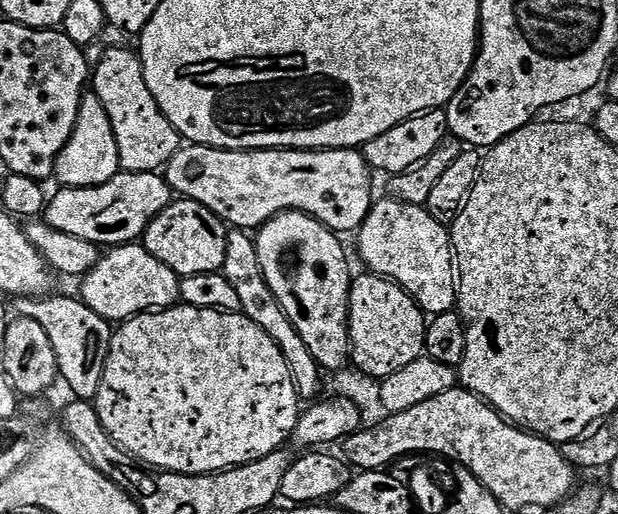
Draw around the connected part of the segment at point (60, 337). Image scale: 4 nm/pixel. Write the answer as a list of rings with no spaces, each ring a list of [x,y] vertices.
[[[75,295],[51,296],[21,299],[19,315],[40,322],[49,334],[50,342],[54,346],[54,354],[57,356],[56,366],[59,375],[64,375],[69,390],[73,392],[71,395],[85,402],[95,401],[102,386],[102,374],[110,350],[113,325],[98,314],[94,314],[94,310],[90,310],[90,306],[86,306],[84,301]]]

